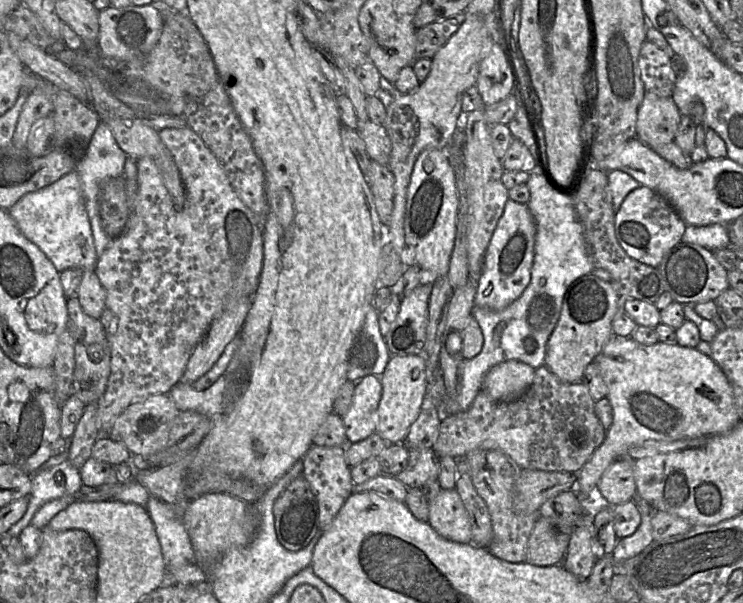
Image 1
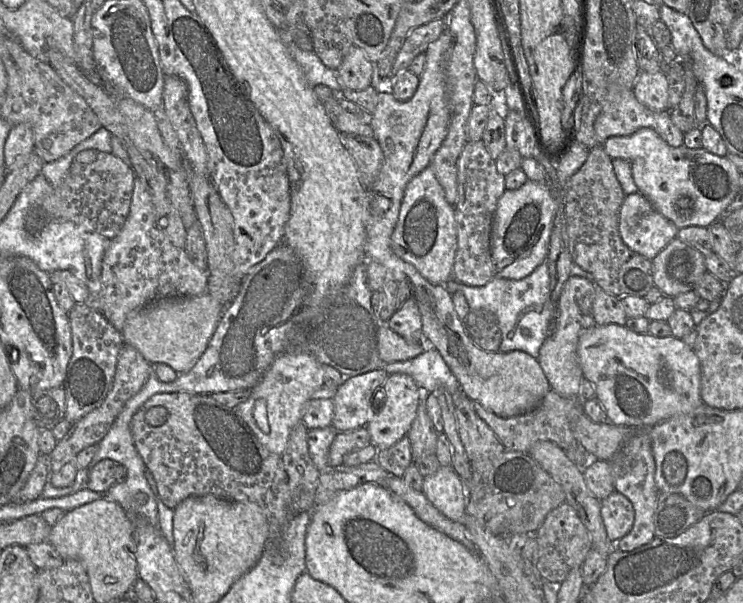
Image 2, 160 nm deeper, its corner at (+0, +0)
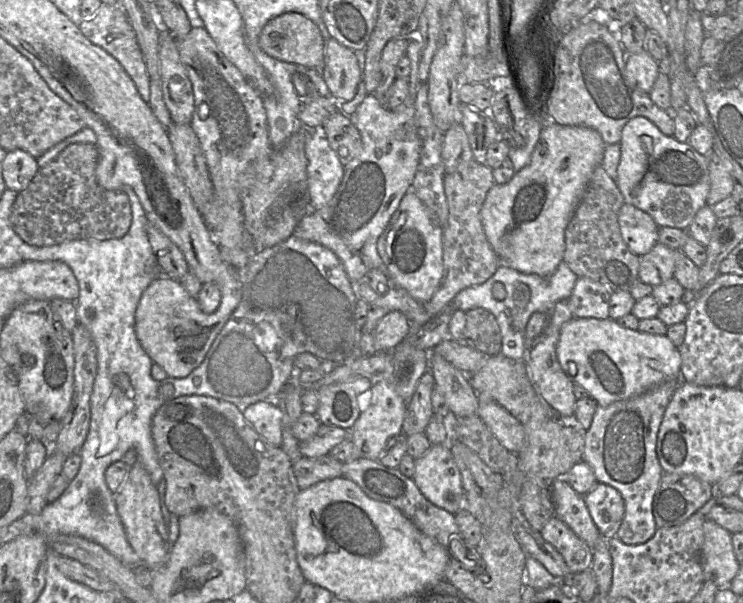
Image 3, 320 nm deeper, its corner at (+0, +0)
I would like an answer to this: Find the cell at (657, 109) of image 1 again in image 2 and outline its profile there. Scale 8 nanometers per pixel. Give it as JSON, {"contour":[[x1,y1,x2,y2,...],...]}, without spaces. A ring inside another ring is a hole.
{"contour":[[640,71,633,92,637,100,647,108,657,112,670,111,668,82,661,71,655,73]]}

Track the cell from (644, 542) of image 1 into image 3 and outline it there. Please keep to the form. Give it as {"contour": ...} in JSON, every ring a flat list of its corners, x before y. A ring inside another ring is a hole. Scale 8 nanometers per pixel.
{"contour":[[676,379,676,380,668,380,665,382,662,382,654,387,652,387,651,389,645,391,644,393,625,399,625,400,620,400,620,401,616,401,613,402,609,405,599,405,596,408,596,411,594,413,593,416,593,420,591,423,591,426,585,431,584,434,584,441,585,441,585,445,584,445,584,452,583,452,583,460,586,461,589,466,592,468,595,477,597,479,598,482,602,482,602,483,606,483,612,487,614,487,616,490,619,491,619,493,621,494,624,503,625,503,625,513,624,513,624,517,622,520,622,523,617,531,616,536,624,543,626,544,641,544,644,543,646,541,648,541,656,532,657,530,657,526,656,526,656,522,654,519,654,515,653,515,653,498,654,495,659,487,660,481,661,481,661,477,663,474,663,470,661,468,661,465,659,463,658,460,658,456,657,456,657,436,658,436,658,431,661,425,661,422,663,420,663,416,665,413,665,410,673,396,674,391,676,390,678,384,680,383,681,380]]}

